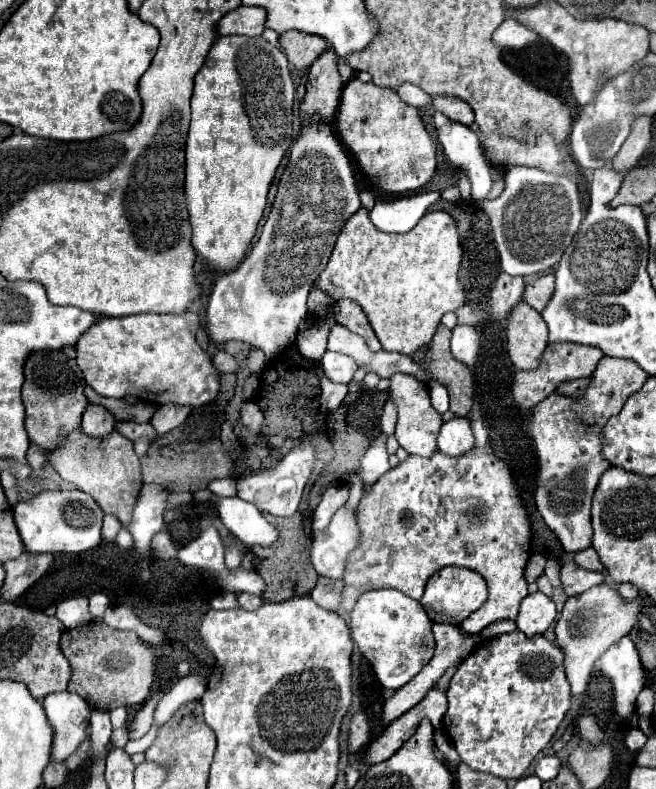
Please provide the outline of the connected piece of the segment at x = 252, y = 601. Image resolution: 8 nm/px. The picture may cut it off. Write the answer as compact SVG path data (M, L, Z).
M238 594L238 602L244 610L256 610L256 608L260 608L260 604L264 600L260 596L254 596L254 594Z

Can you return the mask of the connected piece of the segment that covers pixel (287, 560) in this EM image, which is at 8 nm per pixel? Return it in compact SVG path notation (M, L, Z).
M308 490L304 494L304 500L300 504L300 510L290 516L290 518L276 518L272 514L264 514L266 520L270 524L276 526L278 530L278 540L272 546L252 546L250 550L254 552L254 556L260 560L258 564L258 574L262 576L262 580L266 582L266 590L262 594L264 600L268 602L284 602L288 598L294 596L306 596L314 590L318 574L314 572L314 568L310 568L310 536L312 536L312 516L308 510Z

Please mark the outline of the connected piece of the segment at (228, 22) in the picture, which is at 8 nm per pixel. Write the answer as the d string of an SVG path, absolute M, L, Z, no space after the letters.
M240 6L228 12L216 26L218 34L242 34L242 36L260 36L264 32L266 10L260 6Z

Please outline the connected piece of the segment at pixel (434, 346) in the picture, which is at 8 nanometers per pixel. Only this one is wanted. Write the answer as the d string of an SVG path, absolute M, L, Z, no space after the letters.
M440 326L430 344L430 374L436 382L448 388L450 392L450 410L458 418L470 418L472 396L474 396L474 378L466 364L454 360L450 354L450 330Z

